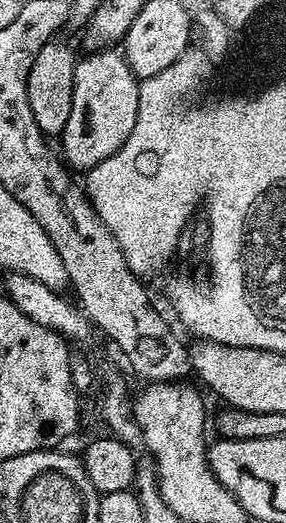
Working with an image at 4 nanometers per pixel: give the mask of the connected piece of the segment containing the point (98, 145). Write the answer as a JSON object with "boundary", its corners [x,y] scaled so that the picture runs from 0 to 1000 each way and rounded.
{"boundary":[[[374,90],[304,99],[304,109],[276,107],[259,120],[259,164],[252,166],[252,212],[238,220],[238,235],[210,258],[217,270],[213,298],[248,325],[311,327],[339,314],[364,312],[381,298],[420,289],[437,268],[462,256],[476,237],[479,185],[486,149],[455,134],[455,122],[409,92]]]}

